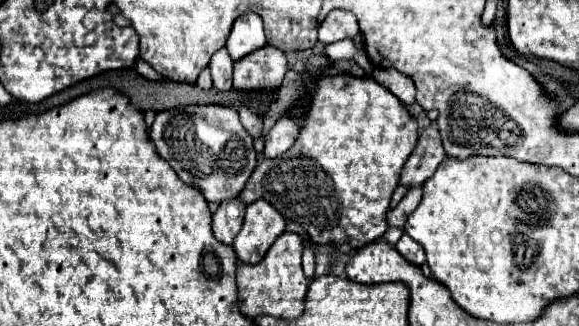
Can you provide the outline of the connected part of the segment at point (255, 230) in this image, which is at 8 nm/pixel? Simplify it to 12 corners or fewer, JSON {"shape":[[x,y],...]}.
{"shape":[[264,199],[250,203],[232,243],[236,257],[260,263],[284,217]]}

